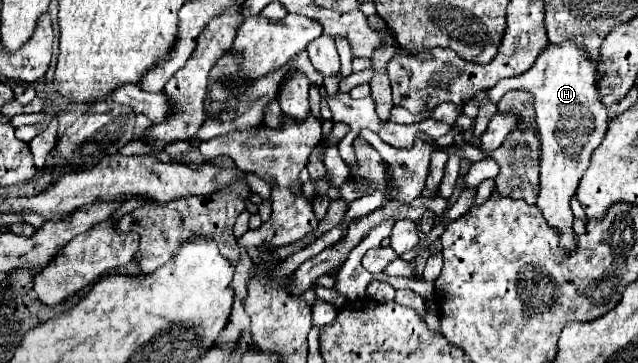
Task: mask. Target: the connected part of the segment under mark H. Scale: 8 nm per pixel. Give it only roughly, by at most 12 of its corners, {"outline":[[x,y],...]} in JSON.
{"outline":[[574,40],[484,94],[534,96],[536,206],[572,252],[570,198],[608,130],[596,66]]}

